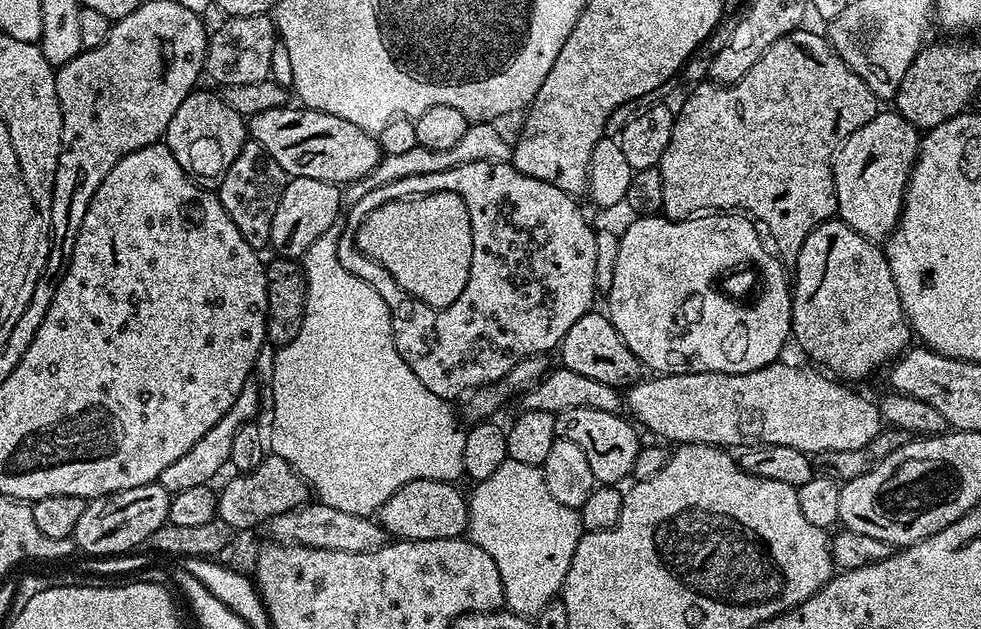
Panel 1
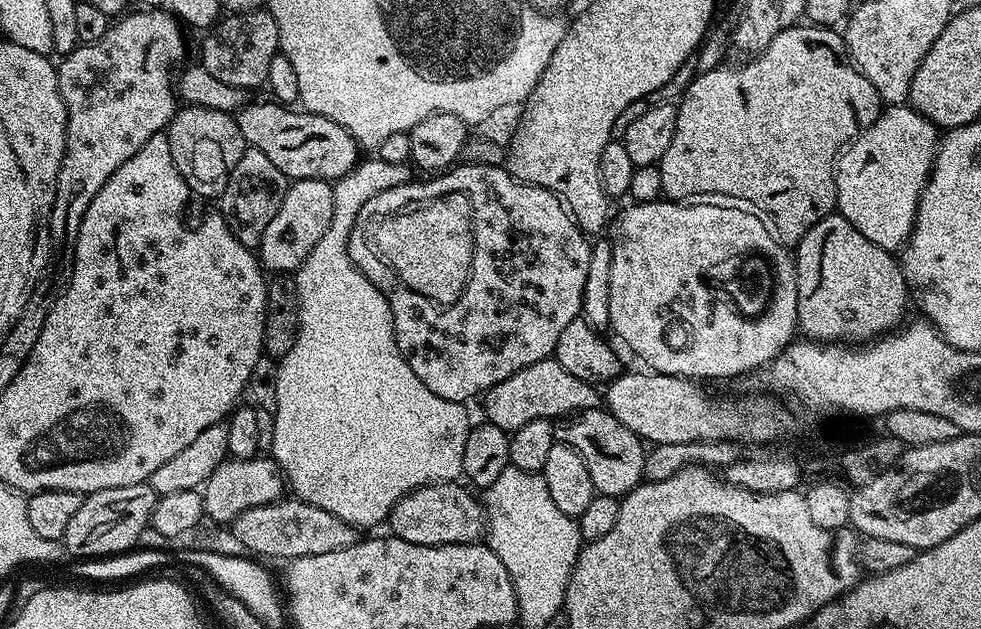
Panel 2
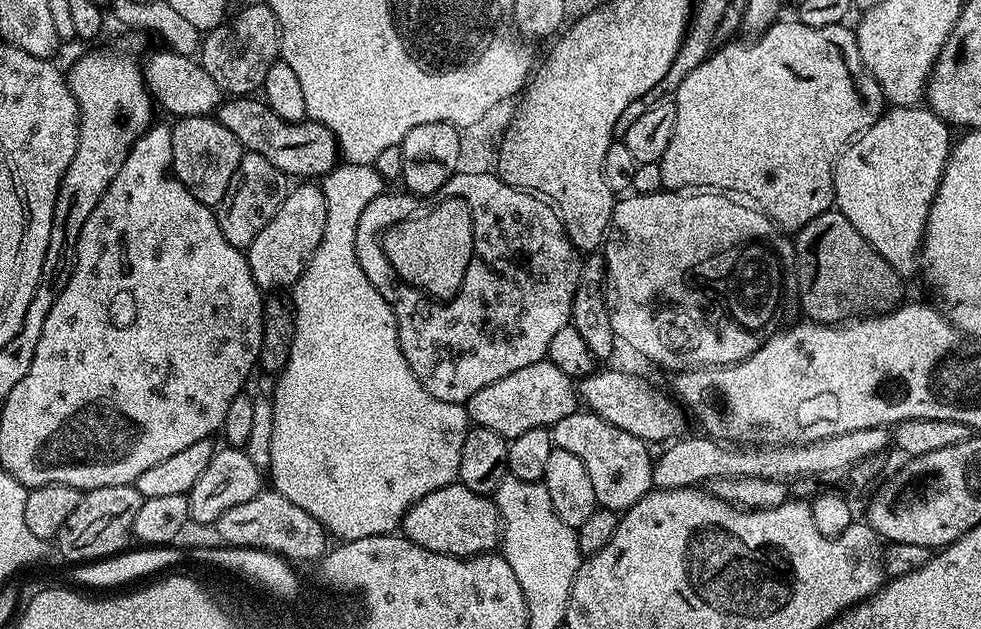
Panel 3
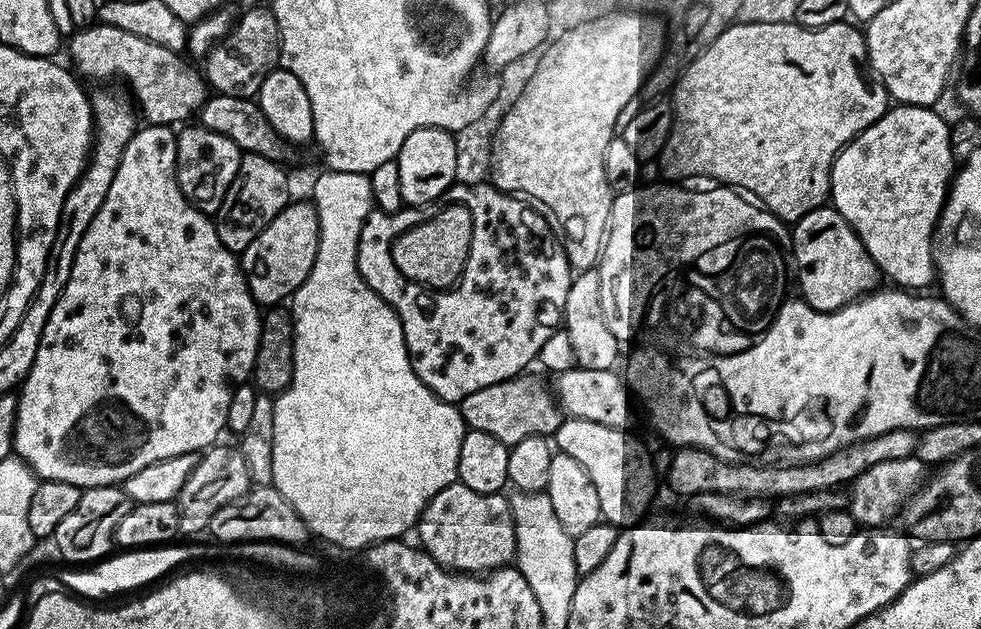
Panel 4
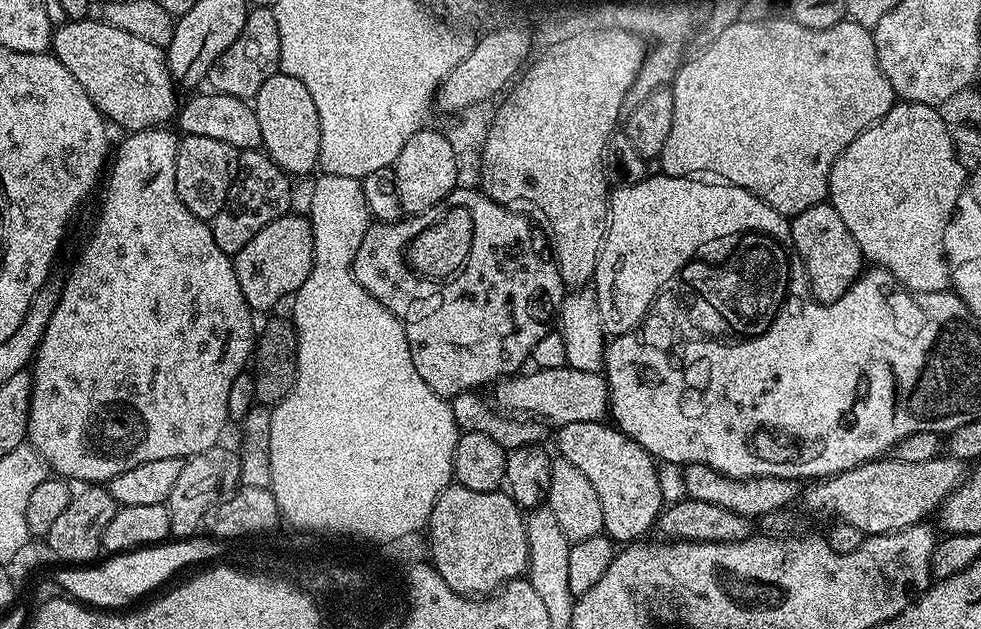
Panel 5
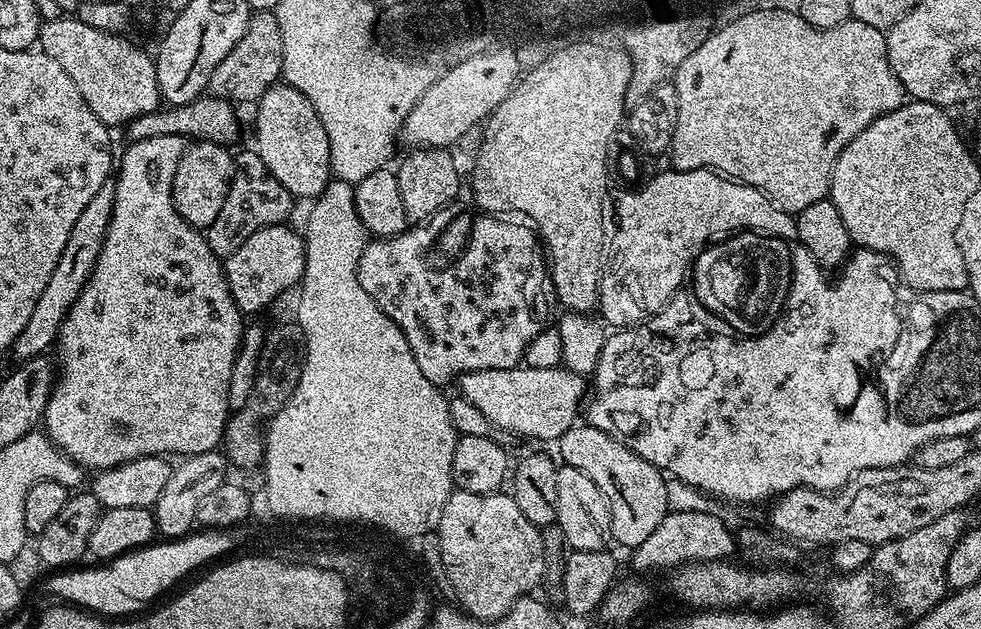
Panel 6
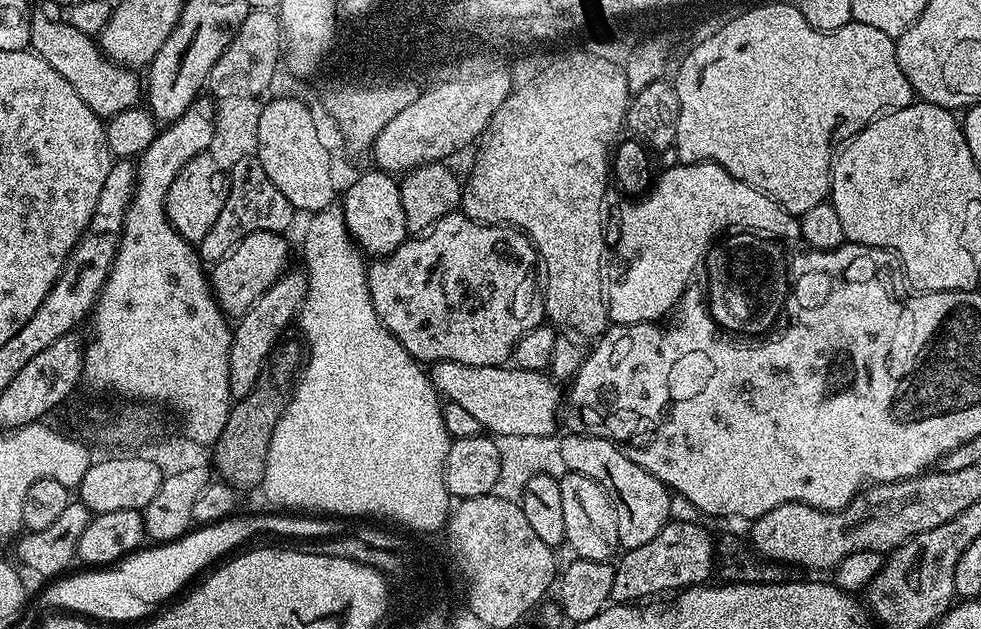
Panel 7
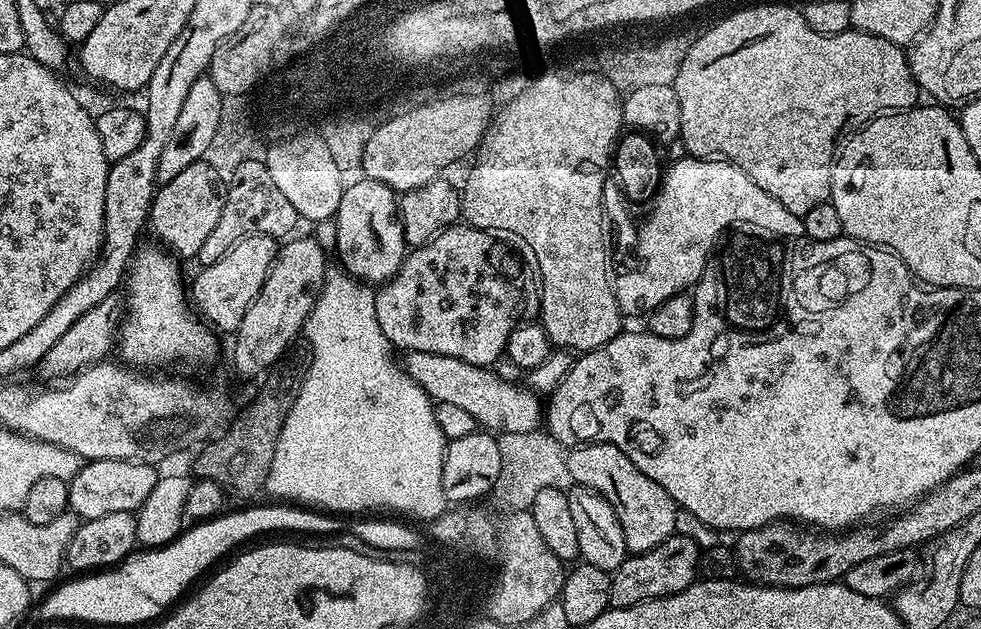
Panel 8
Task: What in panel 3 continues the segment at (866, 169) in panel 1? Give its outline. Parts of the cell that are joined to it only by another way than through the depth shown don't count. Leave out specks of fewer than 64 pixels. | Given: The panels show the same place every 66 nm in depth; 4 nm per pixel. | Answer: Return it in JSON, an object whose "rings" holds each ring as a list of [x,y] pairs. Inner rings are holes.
{"rings":[[[892,106],[879,116],[866,131],[860,133],[836,159],[832,181],[836,198],[835,207],[894,266],[901,277],[908,278],[912,271],[917,271],[920,258],[920,243],[924,240],[926,222],[930,214],[930,206],[936,197],[944,167],[948,161],[950,139],[948,140],[949,125],[944,119],[935,116],[927,106],[901,108]]]}

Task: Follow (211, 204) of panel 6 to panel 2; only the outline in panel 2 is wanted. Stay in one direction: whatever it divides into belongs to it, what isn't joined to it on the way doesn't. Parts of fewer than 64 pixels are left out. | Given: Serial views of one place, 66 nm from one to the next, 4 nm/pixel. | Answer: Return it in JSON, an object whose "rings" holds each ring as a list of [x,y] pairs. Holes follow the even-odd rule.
{"rings":[[[180,106],[167,126],[166,135],[170,154],[174,154],[174,166],[178,166],[178,174],[182,174],[190,190],[205,198],[219,198],[246,147],[235,115],[206,106]]]}

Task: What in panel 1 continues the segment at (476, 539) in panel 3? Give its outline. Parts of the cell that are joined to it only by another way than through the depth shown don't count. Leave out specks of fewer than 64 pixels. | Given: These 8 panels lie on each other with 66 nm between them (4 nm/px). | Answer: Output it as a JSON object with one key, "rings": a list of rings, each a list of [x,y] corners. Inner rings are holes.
{"rings":[[[415,480],[406,482],[386,502],[380,507],[378,513],[378,523],[384,527],[389,537],[396,540],[437,540],[443,536],[459,537],[468,526],[468,505],[465,493],[462,494],[456,489],[455,483],[446,480]]]}

